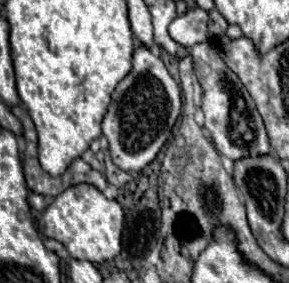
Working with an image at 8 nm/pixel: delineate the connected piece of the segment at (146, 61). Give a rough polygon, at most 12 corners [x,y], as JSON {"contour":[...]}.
{"contour":[[143,43],[103,117],[113,163],[141,171],[179,117],[179,85]]}

